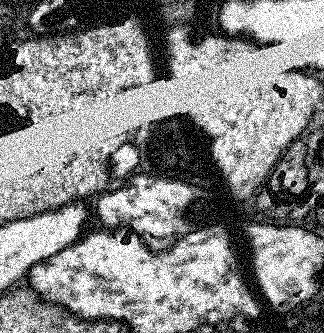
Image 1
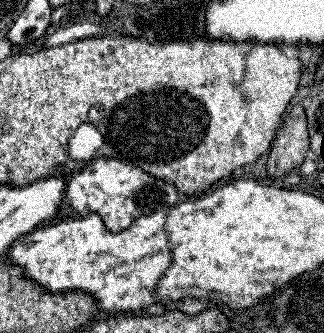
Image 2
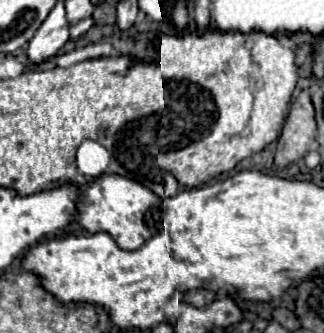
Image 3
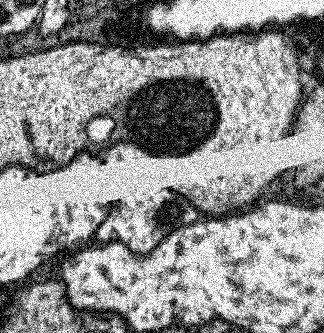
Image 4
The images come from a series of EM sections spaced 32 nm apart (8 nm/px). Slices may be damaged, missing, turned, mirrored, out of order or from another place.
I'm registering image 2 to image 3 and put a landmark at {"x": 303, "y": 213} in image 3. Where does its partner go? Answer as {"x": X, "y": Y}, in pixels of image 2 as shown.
{"x": 299, "y": 219}

